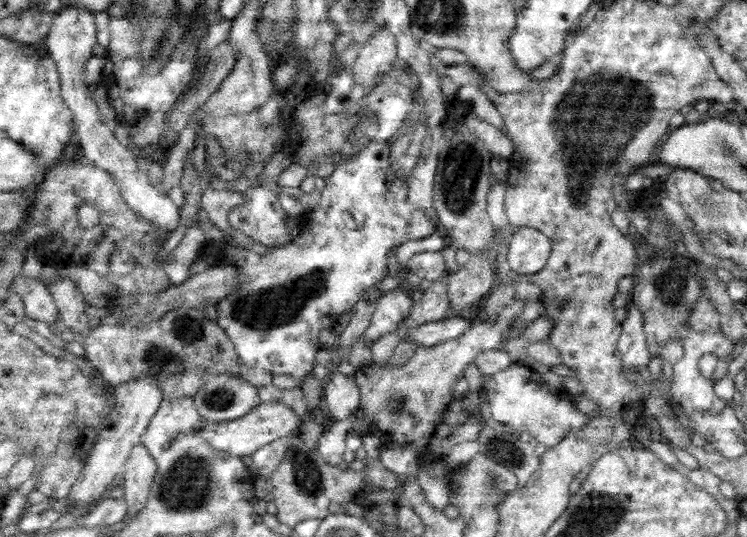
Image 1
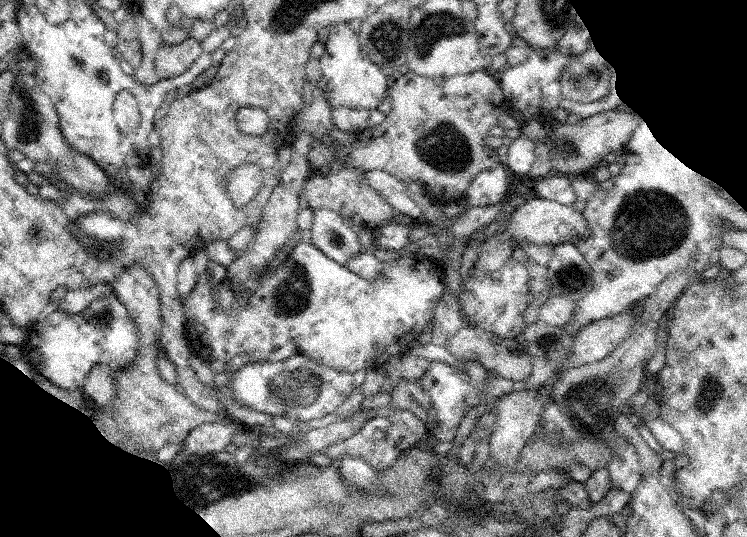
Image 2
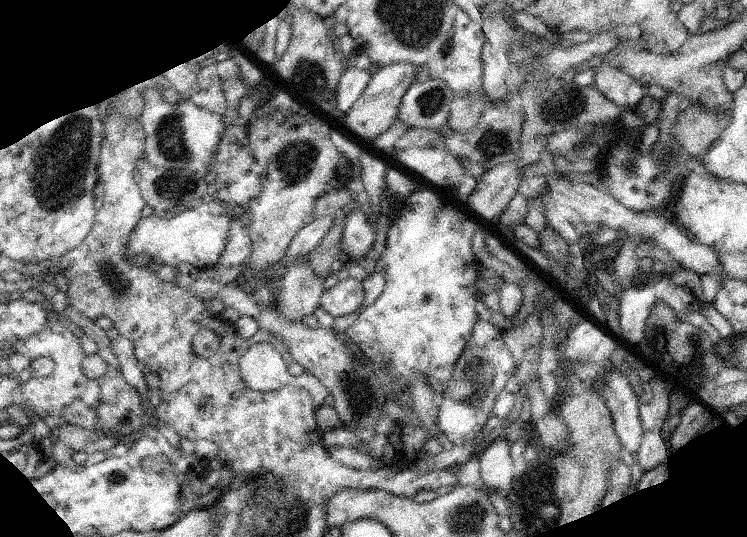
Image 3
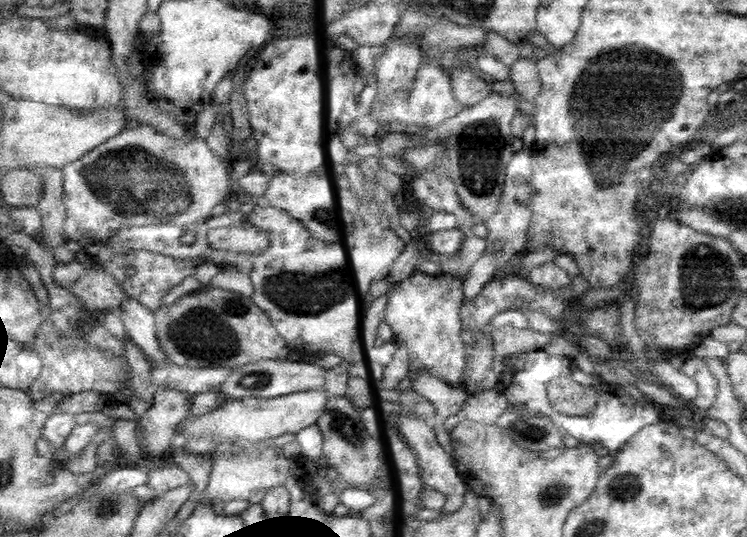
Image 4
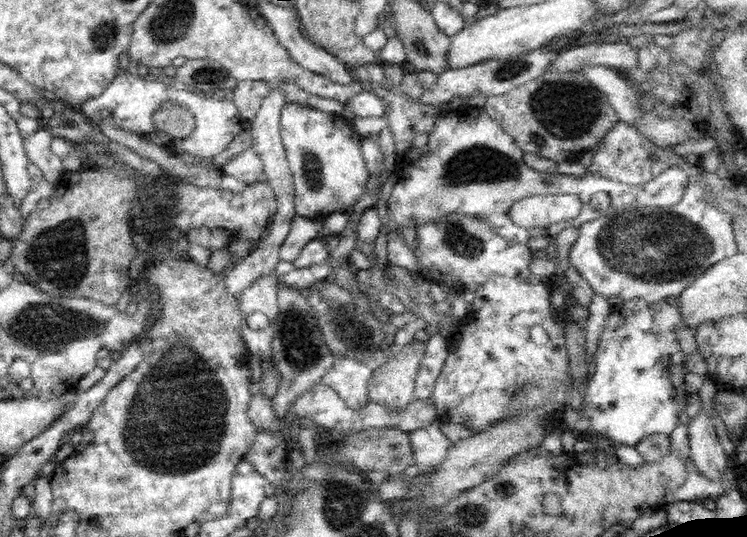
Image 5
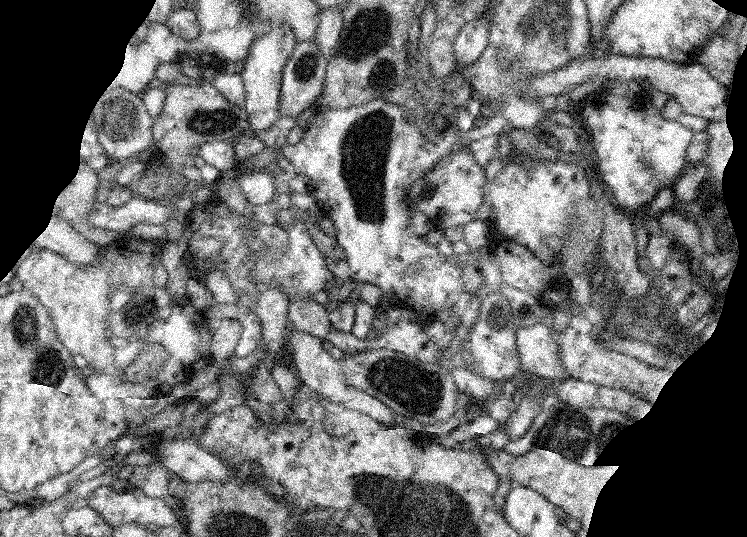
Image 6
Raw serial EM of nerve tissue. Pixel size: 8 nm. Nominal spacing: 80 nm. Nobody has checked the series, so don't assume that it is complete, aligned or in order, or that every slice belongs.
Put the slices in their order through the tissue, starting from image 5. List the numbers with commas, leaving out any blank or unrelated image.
5, 4, 6, 1, 3, 2

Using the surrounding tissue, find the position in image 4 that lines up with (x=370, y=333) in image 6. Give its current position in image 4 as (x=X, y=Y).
(x=446, y=212)

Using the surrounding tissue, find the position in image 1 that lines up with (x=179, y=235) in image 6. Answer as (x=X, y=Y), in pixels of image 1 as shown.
(x=419, y=446)

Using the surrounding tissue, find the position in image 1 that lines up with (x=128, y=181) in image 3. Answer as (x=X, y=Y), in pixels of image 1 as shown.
(x=544, y=479)

